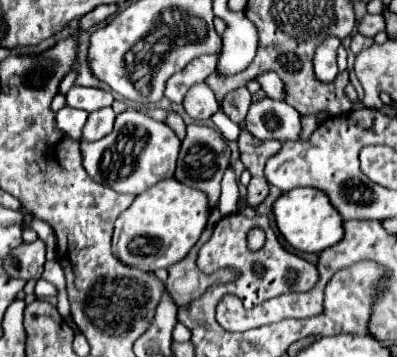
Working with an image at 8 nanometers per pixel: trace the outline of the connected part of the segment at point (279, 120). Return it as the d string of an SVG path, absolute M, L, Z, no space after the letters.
M254 101L246 115L246 129L262 141L290 141L300 135L300 113L284 101Z

